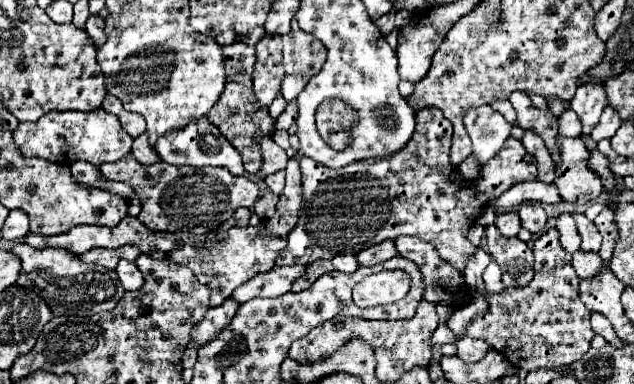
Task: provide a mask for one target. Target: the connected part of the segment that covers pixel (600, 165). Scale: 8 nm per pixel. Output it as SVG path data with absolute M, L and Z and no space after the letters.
M593 150L593 152L591 152L589 168L593 168L593 170L601 176L601 180L603 180L607 192L615 192L615 180L613 180L613 174L611 174L611 170L609 170L609 162L607 162L607 158L605 158L599 150Z

